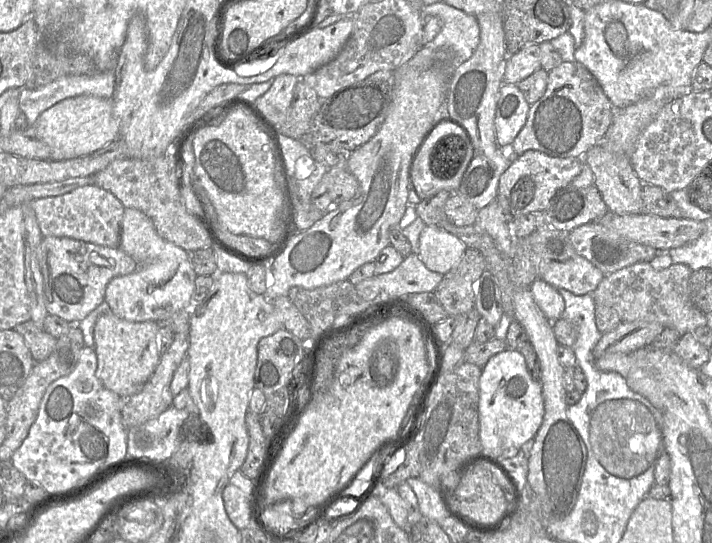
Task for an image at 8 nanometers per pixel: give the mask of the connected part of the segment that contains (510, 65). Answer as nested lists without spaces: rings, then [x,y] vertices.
[[[529,45],[514,54],[509,54],[504,69],[504,82],[517,84],[527,78],[541,66],[539,45]]]

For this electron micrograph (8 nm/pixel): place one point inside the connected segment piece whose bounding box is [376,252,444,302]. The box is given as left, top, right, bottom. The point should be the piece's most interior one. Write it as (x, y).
(411, 276)

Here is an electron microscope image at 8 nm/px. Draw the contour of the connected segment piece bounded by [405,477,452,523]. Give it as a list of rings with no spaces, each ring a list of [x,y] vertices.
[[[420,477],[409,478],[405,482],[416,493],[424,518],[440,523],[446,517],[452,517],[446,499],[440,498],[437,490],[423,482]]]

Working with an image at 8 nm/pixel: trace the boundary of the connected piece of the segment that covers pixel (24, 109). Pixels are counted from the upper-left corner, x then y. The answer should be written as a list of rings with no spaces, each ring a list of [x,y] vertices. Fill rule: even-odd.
[[[113,71],[64,75],[38,89],[27,87],[20,89],[19,109],[25,115],[30,127],[42,112],[65,99],[92,95],[111,100],[114,90]]]

